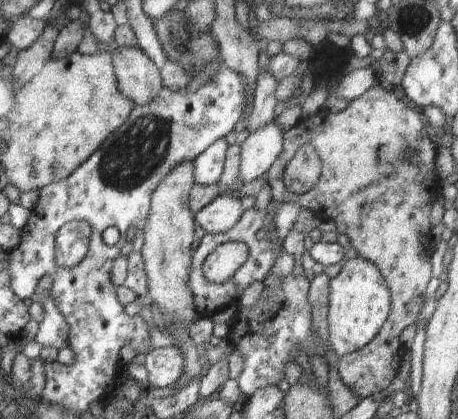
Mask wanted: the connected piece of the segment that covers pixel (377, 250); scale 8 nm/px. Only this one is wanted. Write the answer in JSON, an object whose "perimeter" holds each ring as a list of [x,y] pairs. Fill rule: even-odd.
{"perimeter":[[[382,86],[371,87],[364,95],[361,95],[358,99],[351,101],[347,105],[346,109],[339,111],[338,113],[331,113],[326,108],[315,113],[315,115],[303,117],[301,121],[296,124],[292,129],[285,132],[282,136],[282,151],[279,157],[275,159],[275,162],[269,167],[269,170],[262,176],[262,179],[272,188],[272,199],[276,202],[296,202],[299,203],[304,210],[311,211],[321,220],[332,220],[336,223],[336,231],[339,234],[345,234],[351,242],[351,249],[354,254],[360,256],[362,259],[374,264],[374,267],[379,269],[381,276],[386,280],[388,289],[390,290],[390,313],[387,322],[383,325],[381,331],[377,335],[376,339],[373,339],[366,347],[358,350],[357,352],[345,355],[338,359],[338,373],[344,385],[355,395],[360,401],[370,397],[371,394],[375,394],[381,390],[389,389],[393,379],[398,375],[400,369],[399,359],[401,359],[401,343],[399,337],[406,327],[411,324],[415,324],[419,319],[420,312],[422,311],[424,294],[426,293],[427,285],[432,279],[432,263],[431,257],[434,251],[434,239],[432,237],[432,223],[430,222],[430,210],[432,204],[435,203],[440,196],[442,183],[440,183],[436,173],[436,158],[438,157],[437,147],[432,140],[432,133],[429,131],[429,127],[423,118],[423,114],[418,113],[415,107],[412,105],[405,105],[395,94],[383,89]],[[310,144],[318,154],[321,161],[321,172],[318,183],[311,189],[303,194],[295,194],[289,191],[284,185],[284,170],[291,162],[291,159],[296,155],[299,147]]]}

